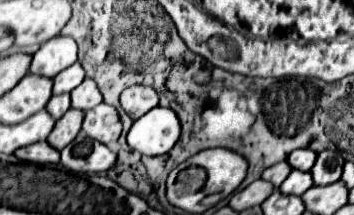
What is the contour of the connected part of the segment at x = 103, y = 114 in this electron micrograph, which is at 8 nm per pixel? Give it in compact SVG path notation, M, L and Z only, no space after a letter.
M101 103L85 113L83 133L101 143L115 143L121 135L121 119L115 107Z

